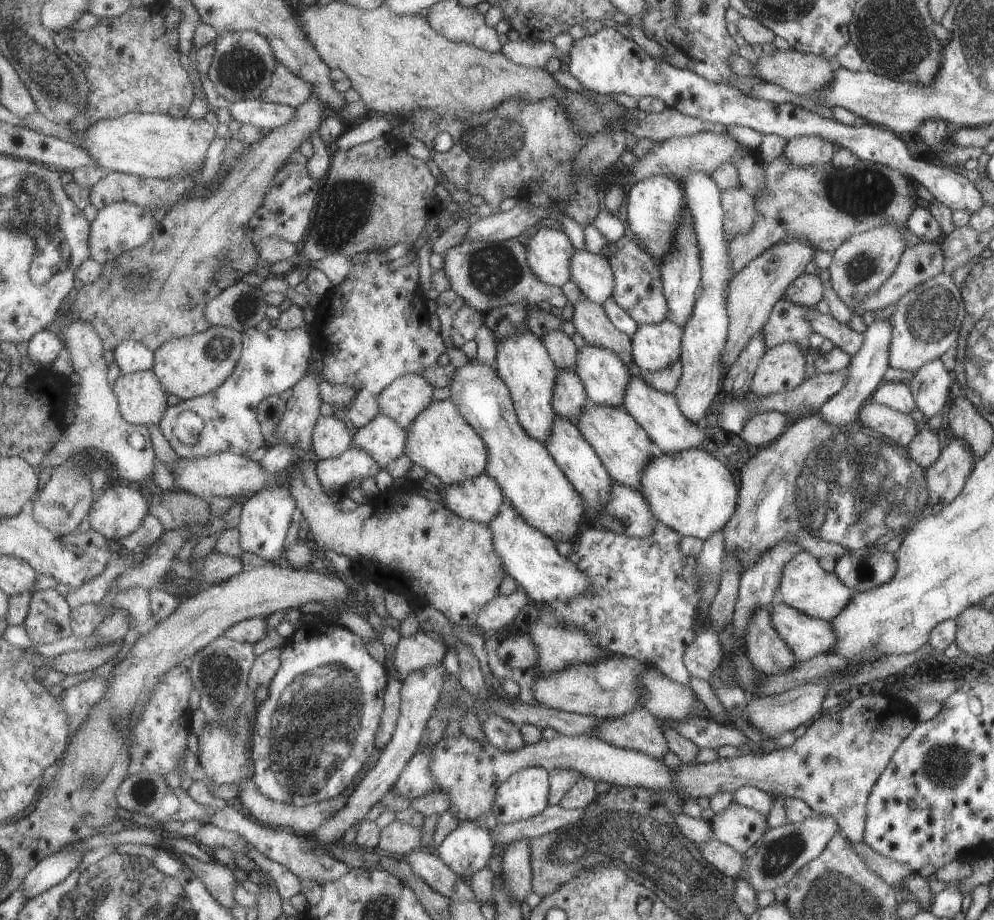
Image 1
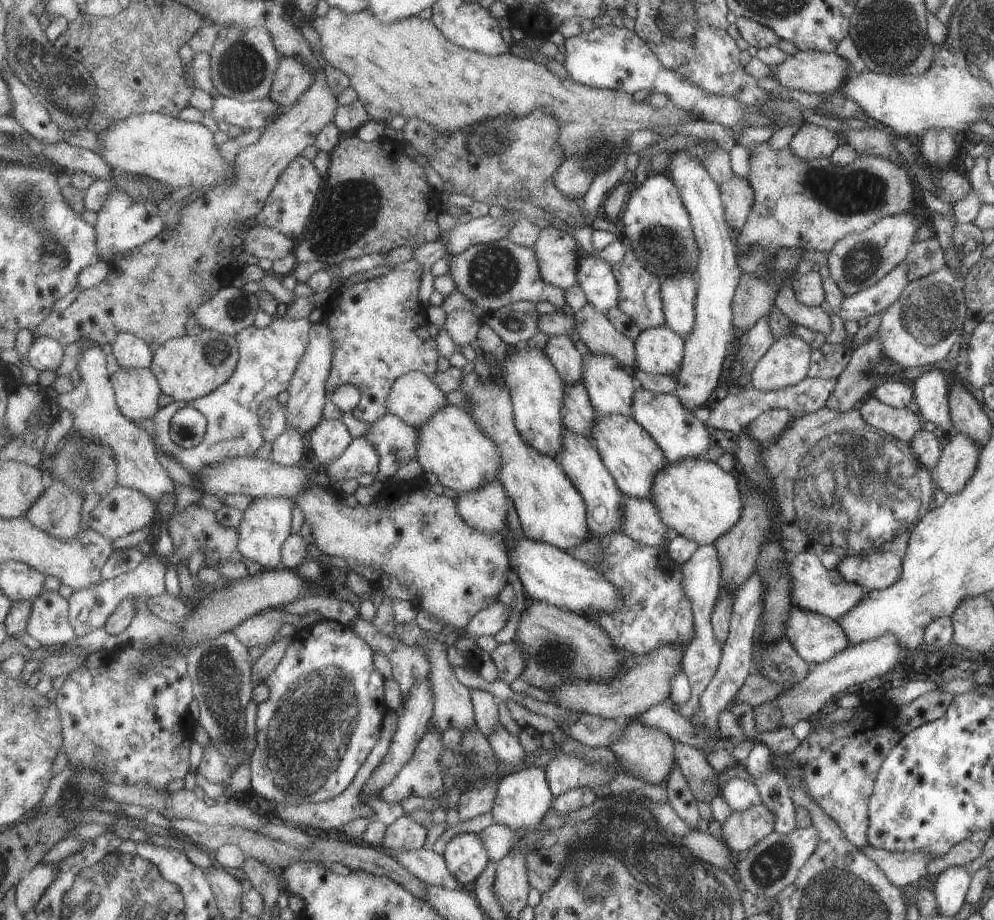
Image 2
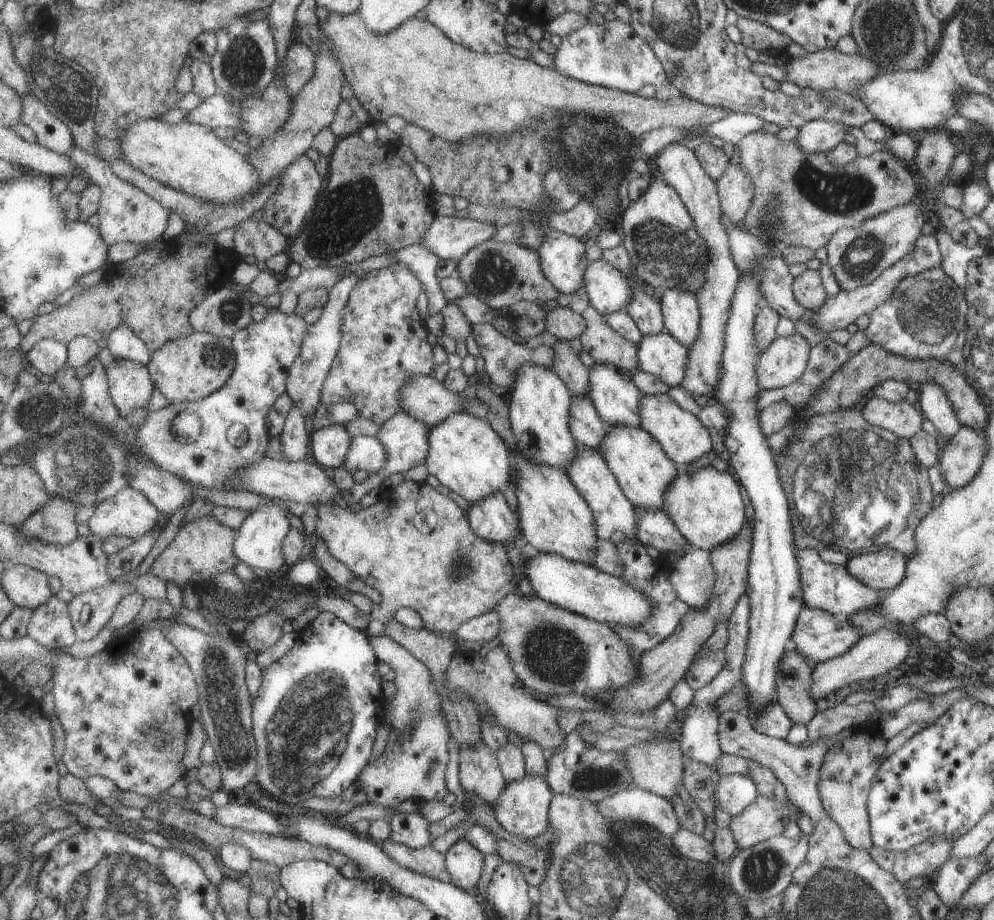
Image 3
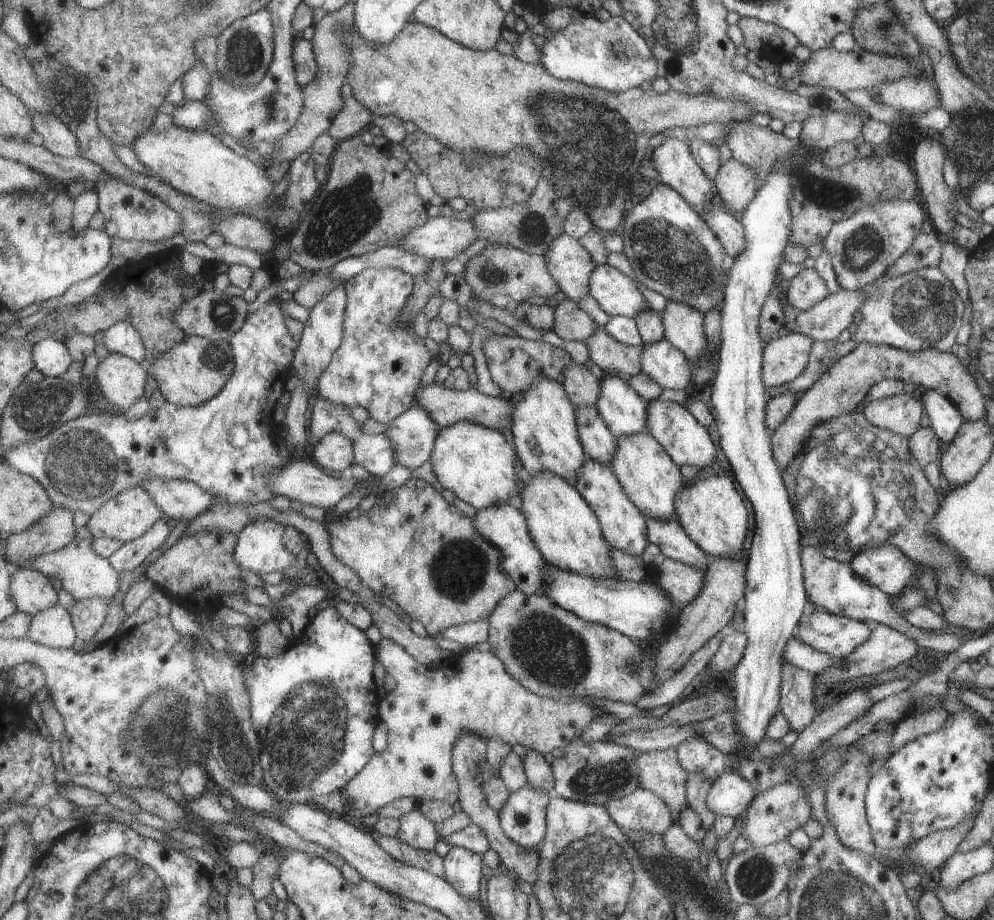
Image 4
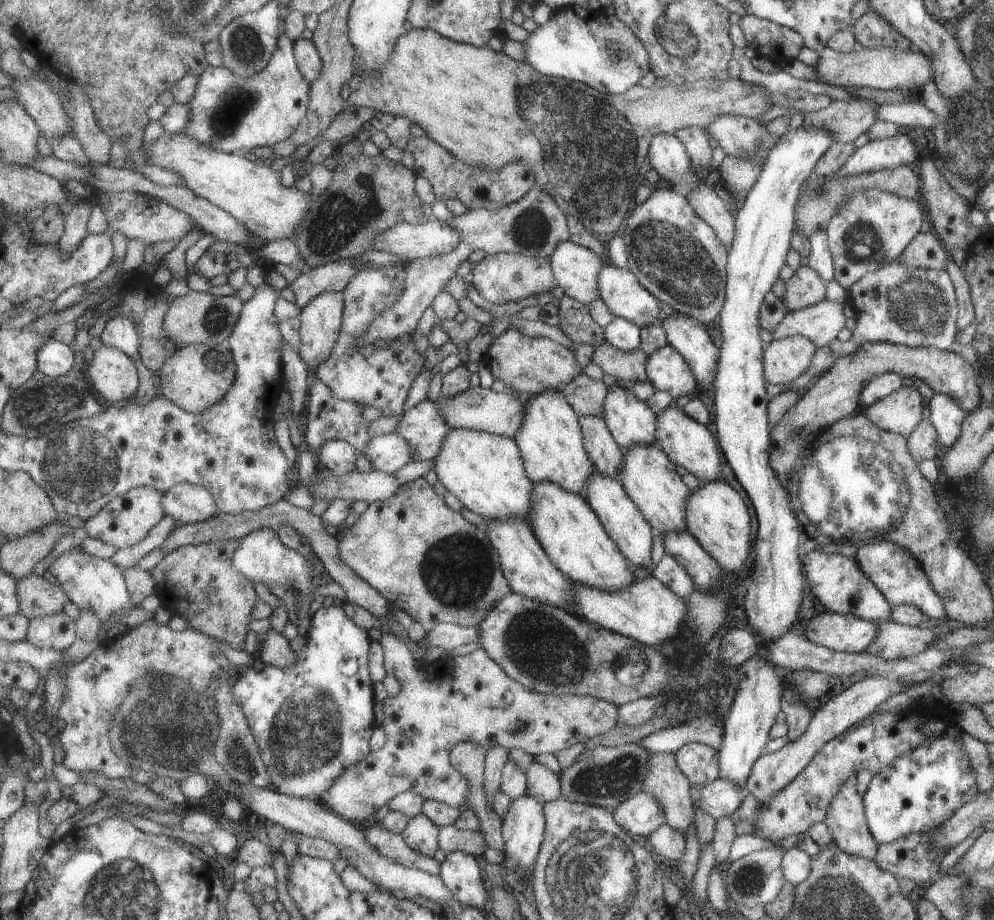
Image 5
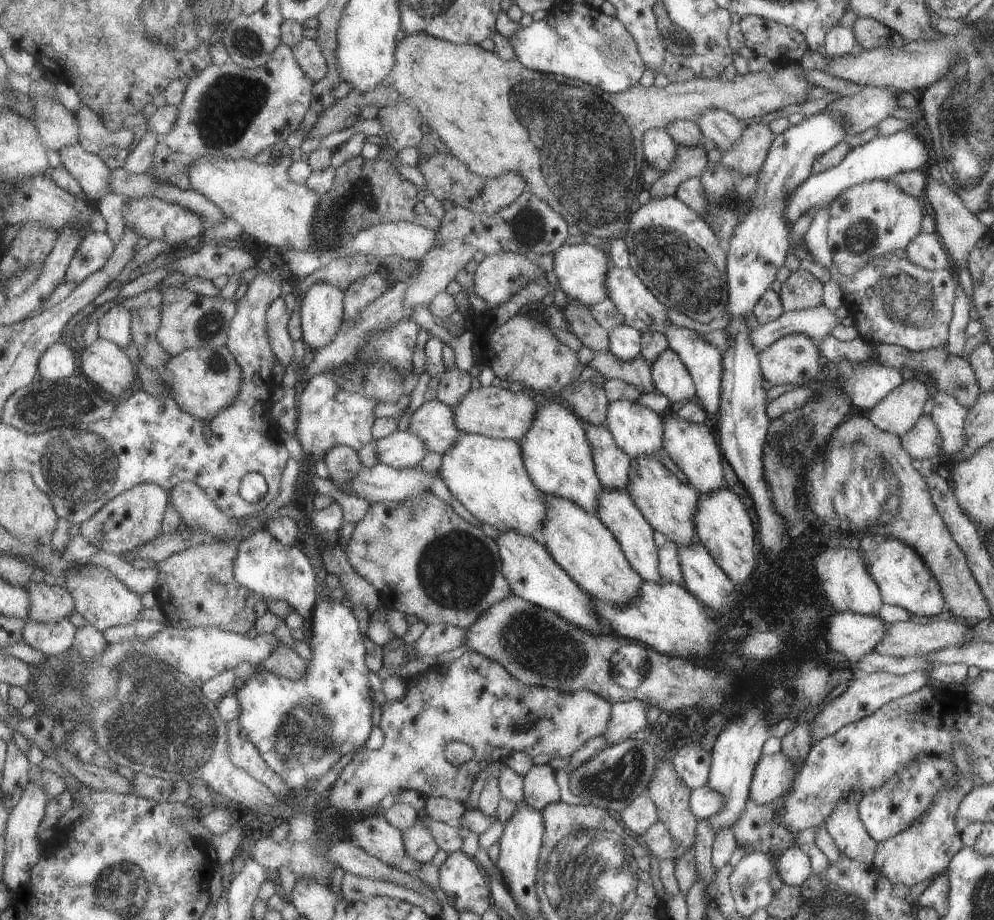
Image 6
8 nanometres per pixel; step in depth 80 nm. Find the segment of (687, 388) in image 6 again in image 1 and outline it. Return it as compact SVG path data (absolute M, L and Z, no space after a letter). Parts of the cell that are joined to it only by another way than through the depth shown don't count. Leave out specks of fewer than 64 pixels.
M666 319L637 325L632 336L633 364L638 372L654 372L675 363L681 356L684 328Z

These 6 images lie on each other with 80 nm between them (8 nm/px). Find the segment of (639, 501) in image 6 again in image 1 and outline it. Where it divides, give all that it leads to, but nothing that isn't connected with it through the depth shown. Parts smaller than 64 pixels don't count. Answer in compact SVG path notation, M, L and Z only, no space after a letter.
M592 402L581 410L576 425L605 463L611 479L641 492L641 476L645 464L662 453L657 443L649 437L645 427L624 406L599 405Z

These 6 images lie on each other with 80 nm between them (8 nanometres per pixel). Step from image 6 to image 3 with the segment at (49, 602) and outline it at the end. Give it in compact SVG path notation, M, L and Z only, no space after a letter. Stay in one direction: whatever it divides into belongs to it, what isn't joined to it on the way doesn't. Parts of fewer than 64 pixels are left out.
M16 565L6 570L4 586L17 607L38 610L56 594L50 588L50 576L26 565Z

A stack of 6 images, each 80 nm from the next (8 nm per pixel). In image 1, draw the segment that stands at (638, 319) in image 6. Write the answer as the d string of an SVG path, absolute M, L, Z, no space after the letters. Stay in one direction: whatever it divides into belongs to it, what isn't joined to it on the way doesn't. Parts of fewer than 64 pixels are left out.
M575 249L570 257L570 272L585 298L602 305L613 294L612 267L602 254Z

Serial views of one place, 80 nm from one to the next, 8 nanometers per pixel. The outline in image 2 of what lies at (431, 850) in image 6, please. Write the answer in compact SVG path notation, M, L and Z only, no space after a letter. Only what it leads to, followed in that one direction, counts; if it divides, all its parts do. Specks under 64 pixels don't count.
M405 815L390 825L383 848L391 853L396 850L408 852L425 848L428 840L428 828L422 822Z

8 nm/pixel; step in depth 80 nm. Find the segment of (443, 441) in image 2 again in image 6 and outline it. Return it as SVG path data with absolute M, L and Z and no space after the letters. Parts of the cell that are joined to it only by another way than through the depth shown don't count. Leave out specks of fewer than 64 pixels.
M466 433L448 453L443 455L439 471L452 494L481 522L490 524L500 534L507 530L517 530L520 534L539 537L541 528L546 525L548 514L546 500L540 488L530 478L528 468L525 466L524 450L517 440Z

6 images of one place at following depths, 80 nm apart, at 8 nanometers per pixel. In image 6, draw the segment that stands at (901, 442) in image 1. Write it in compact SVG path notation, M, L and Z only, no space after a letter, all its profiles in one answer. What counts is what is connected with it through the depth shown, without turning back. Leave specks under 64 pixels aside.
M919 379L903 382L888 393L873 409L869 419L887 433L899 437L909 432L923 415L922 408L928 400L928 388Z

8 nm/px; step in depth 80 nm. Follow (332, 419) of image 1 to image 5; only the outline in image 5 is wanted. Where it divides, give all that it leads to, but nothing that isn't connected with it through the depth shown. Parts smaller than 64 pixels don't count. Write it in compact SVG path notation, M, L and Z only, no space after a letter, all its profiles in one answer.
M329 440L317 453L321 466L329 468L338 476L354 473L361 453L350 442L345 440Z

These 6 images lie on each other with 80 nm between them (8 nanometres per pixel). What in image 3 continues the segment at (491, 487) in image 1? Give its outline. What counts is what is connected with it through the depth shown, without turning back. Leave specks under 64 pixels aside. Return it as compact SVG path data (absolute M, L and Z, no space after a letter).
M494 492L482 502L472 503L469 508L470 521L477 534L486 540L507 546L521 532L519 516L510 510L503 492Z

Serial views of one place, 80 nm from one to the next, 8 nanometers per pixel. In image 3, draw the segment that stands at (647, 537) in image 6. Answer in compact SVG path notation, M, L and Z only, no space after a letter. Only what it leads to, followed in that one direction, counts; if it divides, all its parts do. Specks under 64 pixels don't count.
M579 445L578 454L572 460L572 464L568 466L566 474L589 504L590 511L593 512L596 520L598 538L608 540L616 546L626 540L638 541L636 538L638 536L637 508L626 498L625 492L621 490L620 484L601 452Z

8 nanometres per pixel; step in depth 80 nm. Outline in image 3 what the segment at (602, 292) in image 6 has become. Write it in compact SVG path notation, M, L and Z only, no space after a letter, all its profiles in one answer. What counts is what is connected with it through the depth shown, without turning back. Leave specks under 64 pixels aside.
M554 229L537 252L541 255L542 271L558 291L572 295L584 290L584 272L590 260L579 238Z

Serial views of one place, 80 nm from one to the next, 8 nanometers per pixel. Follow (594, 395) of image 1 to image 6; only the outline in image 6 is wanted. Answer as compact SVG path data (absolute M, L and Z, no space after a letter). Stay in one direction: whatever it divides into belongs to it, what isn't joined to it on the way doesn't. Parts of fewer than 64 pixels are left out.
M627 398L610 401L607 406L606 425L616 444L632 459L636 457L656 457L663 449L664 416L649 407Z

